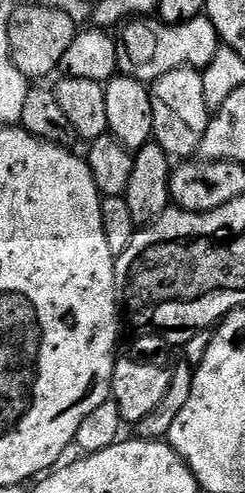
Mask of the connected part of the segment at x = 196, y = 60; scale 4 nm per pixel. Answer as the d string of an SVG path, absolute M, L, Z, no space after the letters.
M156 17L134 19L119 28L115 41L119 74L140 79L149 85L179 67L208 67L210 61L214 61L218 46L216 26L207 17L191 19L185 23L162 23Z

